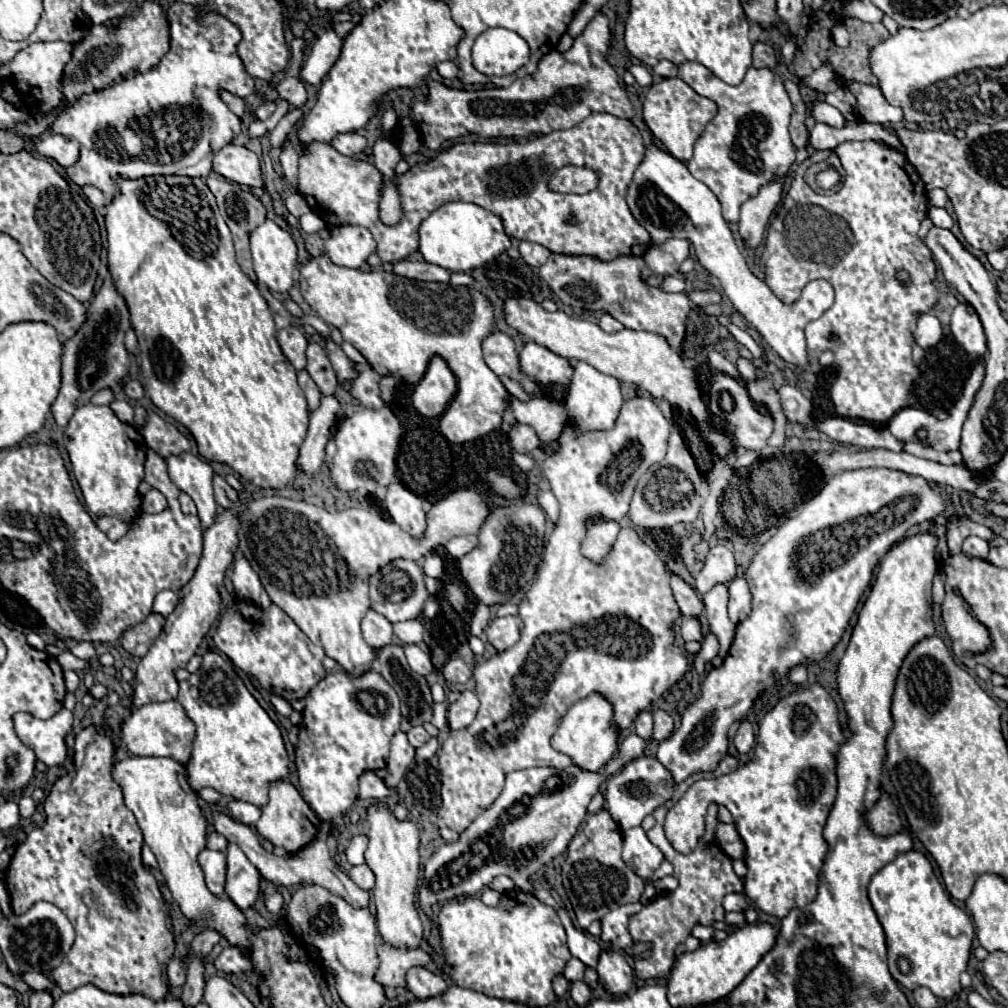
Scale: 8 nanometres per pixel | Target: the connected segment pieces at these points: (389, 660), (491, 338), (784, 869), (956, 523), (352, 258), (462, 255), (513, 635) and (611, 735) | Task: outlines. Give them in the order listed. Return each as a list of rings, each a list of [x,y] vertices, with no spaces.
[[[390,643],[378,649],[378,673],[396,689],[402,701],[402,731],[432,721],[432,695],[426,677],[414,673],[400,645]]]
[[[494,329],[482,341],[482,353],[484,353],[486,365],[496,375],[508,375],[512,379],[518,379],[524,385],[526,393],[530,393],[530,395],[536,393],[536,383],[518,371],[518,355],[514,349],[514,341],[506,333]]]
[[[820,683],[798,687],[796,691],[788,693],[762,717],[758,727],[756,747],[752,751],[752,759],[746,765],[728,775],[692,783],[684,797],[666,813],[666,839],[678,853],[692,853],[694,845],[698,845],[705,833],[708,805],[724,805],[734,815],[736,829],[746,845],[746,897],[764,913],[782,919],[794,907],[804,907],[818,895],[818,873],[822,871],[828,853],[824,827],[836,799],[836,755],[846,743],[846,735],[838,719],[836,701]]]
[[[968,517],[948,519],[946,529],[948,529],[946,541],[948,541],[950,555],[954,555],[954,553],[958,553],[958,551],[960,551],[962,541],[964,541],[968,535],[978,535],[978,537],[982,537],[982,539],[986,539],[986,541],[994,541],[994,539],[996,539],[996,533],[994,533],[992,529],[988,529],[986,525],[972,523]]]
[[[342,225],[336,235],[328,237],[324,251],[336,265],[358,269],[376,251],[376,241],[366,227]]]
[[[446,203],[438,207],[428,219],[420,225],[420,247],[418,251],[428,263],[442,265],[444,269],[452,273],[468,273],[476,267],[482,267],[484,263],[492,261],[500,253],[504,253],[510,247],[510,237],[504,233],[502,221],[474,205],[474,203]]]
[[[508,615],[500,619],[492,619],[486,627],[488,641],[496,647],[496,651],[506,651],[520,639],[522,619],[518,615]]]
[[[598,693],[574,703],[562,717],[558,731],[552,737],[552,747],[572,759],[574,765],[586,771],[600,771],[616,751],[618,731],[612,725],[612,705]]]

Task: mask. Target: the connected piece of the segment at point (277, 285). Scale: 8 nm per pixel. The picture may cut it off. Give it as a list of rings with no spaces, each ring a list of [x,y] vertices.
[[[266,217],[264,223],[250,233],[250,251],[258,281],[266,283],[274,293],[286,293],[294,283],[298,263],[292,235]]]

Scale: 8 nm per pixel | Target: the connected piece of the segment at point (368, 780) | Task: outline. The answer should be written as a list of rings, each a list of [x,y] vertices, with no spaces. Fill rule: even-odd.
[[[372,771],[362,773],[360,777],[360,797],[362,799],[384,799],[388,795],[388,789],[380,777],[376,777]]]

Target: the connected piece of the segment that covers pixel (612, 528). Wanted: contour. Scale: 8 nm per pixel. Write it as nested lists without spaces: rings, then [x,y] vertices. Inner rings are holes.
[[[614,521],[608,523],[594,523],[588,529],[586,541],[582,543],[582,553],[592,561],[602,561],[602,557],[610,551],[616,535],[620,531],[620,525]]]

